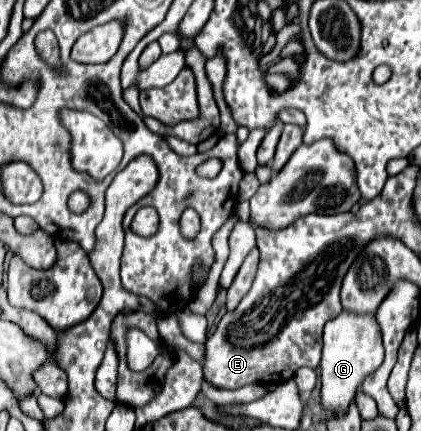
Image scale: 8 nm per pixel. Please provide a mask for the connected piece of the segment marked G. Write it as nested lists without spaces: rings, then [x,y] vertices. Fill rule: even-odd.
[[[342,311],[338,317],[326,323],[324,327],[324,351],[322,351],[322,405],[326,413],[344,413],[348,403],[354,401],[358,387],[362,385],[364,377],[376,371],[384,359],[382,335],[380,325],[374,313],[352,313]]]

